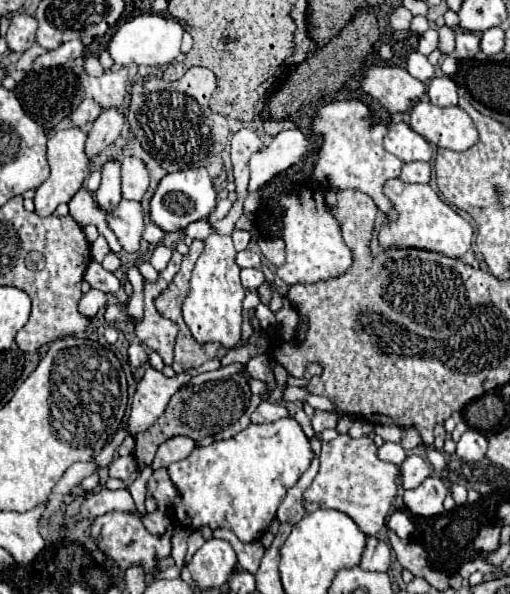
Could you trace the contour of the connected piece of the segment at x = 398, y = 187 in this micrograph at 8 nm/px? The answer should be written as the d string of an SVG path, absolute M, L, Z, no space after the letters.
M392 178L384 184L384 194L392 202L398 218L384 222L378 230L378 244L388 248L420 248L434 250L448 258L462 258L470 248L472 226L458 212L454 212L428 184L406 184L400 178Z

